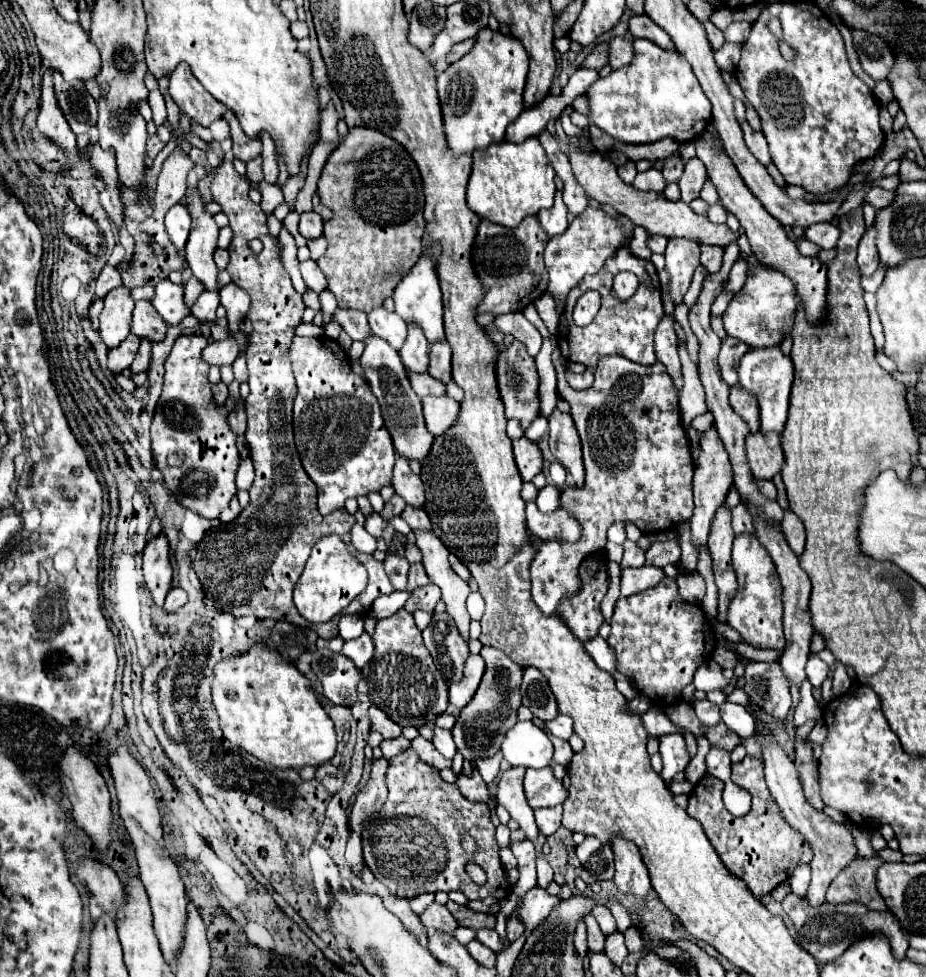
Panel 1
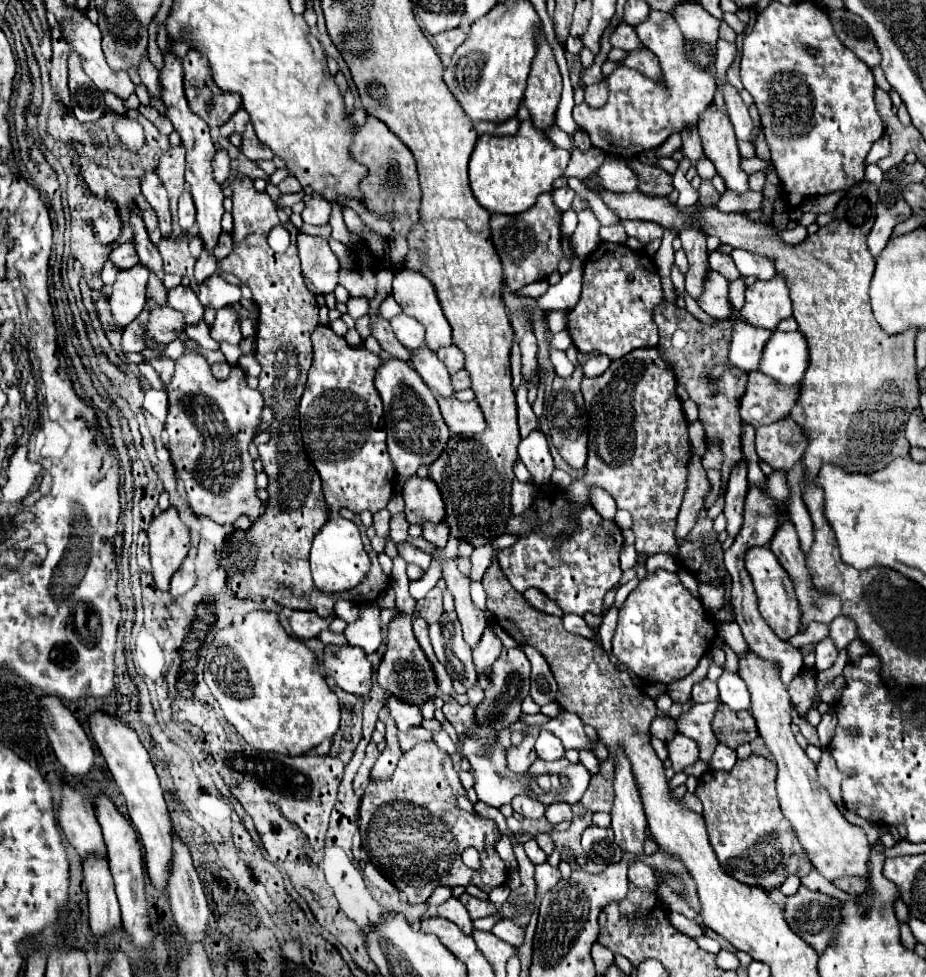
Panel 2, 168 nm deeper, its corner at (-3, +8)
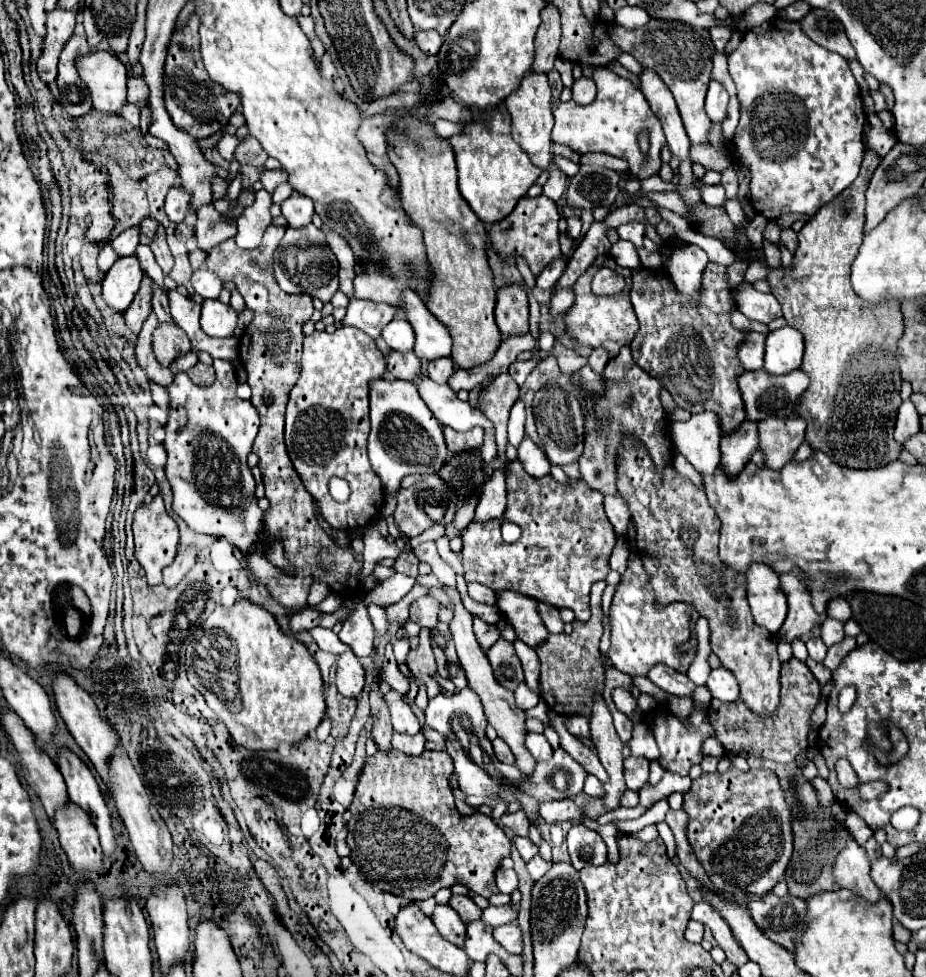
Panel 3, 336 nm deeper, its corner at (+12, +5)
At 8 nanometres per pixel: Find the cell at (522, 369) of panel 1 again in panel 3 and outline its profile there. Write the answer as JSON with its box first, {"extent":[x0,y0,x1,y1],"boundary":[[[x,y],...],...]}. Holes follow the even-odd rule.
{"extent":[496,285,528,337],"boundary":[[[508,285],[498,291],[496,325],[504,337],[520,337],[528,333],[528,297],[516,287]]]}

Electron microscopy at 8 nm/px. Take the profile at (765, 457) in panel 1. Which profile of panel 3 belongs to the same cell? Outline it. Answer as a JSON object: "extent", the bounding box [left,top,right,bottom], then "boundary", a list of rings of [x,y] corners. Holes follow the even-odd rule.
{"extent":[758,417,806,469],"boundary":[[[772,417],[772,419],[760,421],[758,423],[758,437],[760,437],[758,449],[764,453],[766,467],[770,467],[770,469],[782,469],[792,459],[792,455],[796,453],[796,449],[800,447],[800,443],[804,441],[804,431],[806,431],[806,423],[800,417],[786,417],[786,419]]]}

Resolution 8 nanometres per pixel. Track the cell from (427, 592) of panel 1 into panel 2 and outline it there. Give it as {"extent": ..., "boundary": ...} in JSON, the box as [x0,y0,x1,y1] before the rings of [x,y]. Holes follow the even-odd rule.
{"extent":[415,588,443,624],"boundary":[[[433,588],[425,598],[417,600],[417,606],[415,606],[419,612],[421,612],[421,618],[425,618],[429,624],[437,622],[443,614],[443,600],[441,600],[441,590],[439,588]]]}

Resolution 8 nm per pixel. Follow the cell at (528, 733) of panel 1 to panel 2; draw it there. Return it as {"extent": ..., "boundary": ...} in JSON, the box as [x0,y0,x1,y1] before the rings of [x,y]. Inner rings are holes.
{"extent":[535,730,565,760],"boundary":[[[541,730],[539,736],[537,736],[537,742],[535,742],[535,752],[543,760],[559,760],[559,758],[563,758],[565,748],[553,732]]]}

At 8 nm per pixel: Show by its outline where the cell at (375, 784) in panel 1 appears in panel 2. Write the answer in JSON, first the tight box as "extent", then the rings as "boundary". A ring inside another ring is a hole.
{"extent":[371,716,403,782],"boundary":[[[391,716],[385,718],[385,728],[387,728],[387,746],[385,750],[381,752],[377,764],[373,766],[371,770],[371,780],[377,782],[377,780],[387,780],[391,778],[397,762],[399,762],[399,756],[403,754],[401,748],[399,748],[399,742],[397,742],[397,728],[395,728],[395,720],[391,720]]]}

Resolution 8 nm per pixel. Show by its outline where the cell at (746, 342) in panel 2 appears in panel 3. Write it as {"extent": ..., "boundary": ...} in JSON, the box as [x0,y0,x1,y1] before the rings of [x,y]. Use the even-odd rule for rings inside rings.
{"extent":[738,333,766,371],"boundary":[[[746,333],[744,341],[738,345],[738,361],[746,371],[762,369],[762,357],[764,357],[764,341],[766,335],[762,333]]]}

